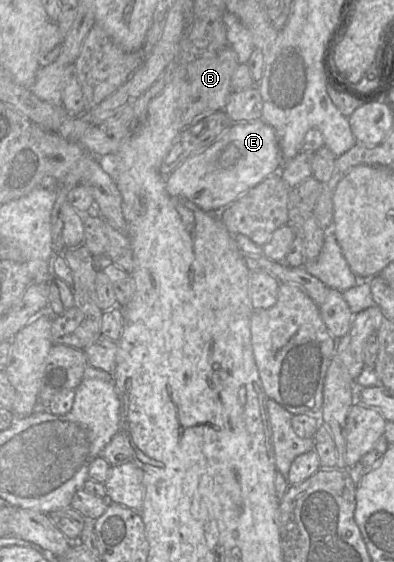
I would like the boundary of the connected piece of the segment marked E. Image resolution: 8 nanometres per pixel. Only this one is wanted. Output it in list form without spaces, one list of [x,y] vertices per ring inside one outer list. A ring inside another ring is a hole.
[[[262,120],[234,122],[209,147],[185,159],[165,177],[171,196],[192,201],[207,212],[217,212],[244,196],[267,177],[279,175],[284,165],[275,130]]]

